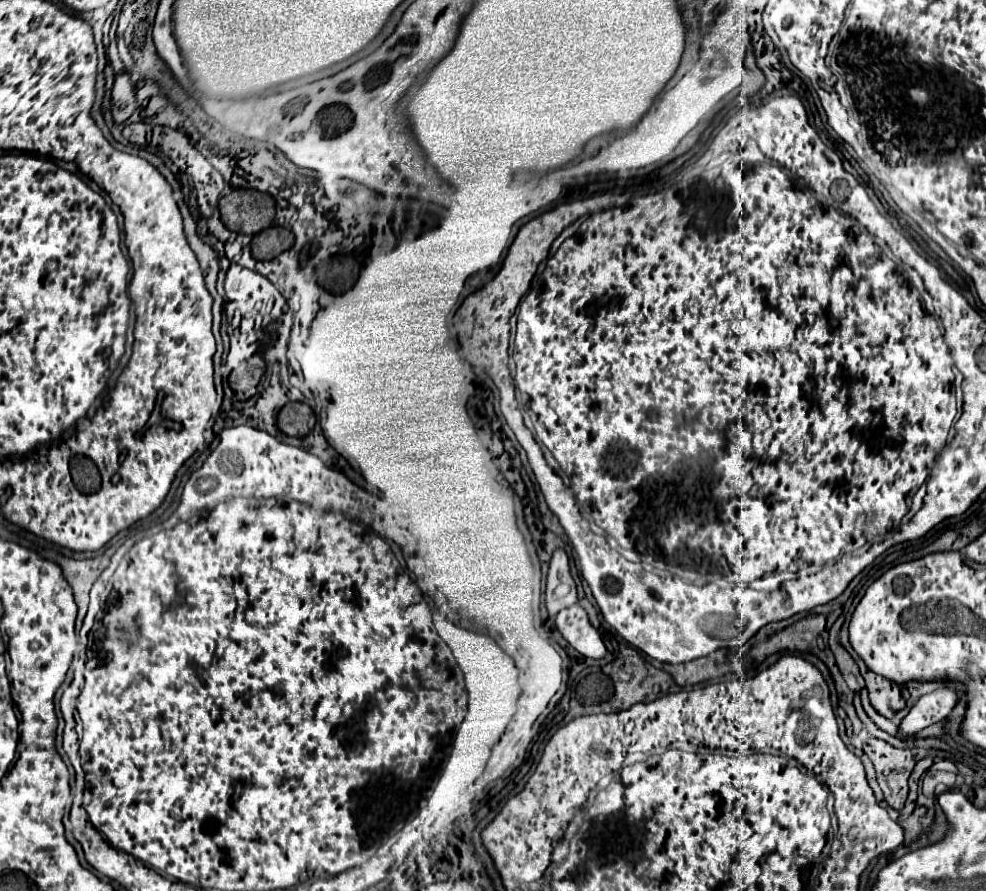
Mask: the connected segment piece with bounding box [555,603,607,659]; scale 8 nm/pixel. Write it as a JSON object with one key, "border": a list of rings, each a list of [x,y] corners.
{"border":[[[575,603],[557,615],[557,629],[559,633],[569,641],[571,647],[575,647],[581,655],[591,657],[591,659],[601,659],[605,657],[607,649],[603,645],[603,639],[599,631],[589,623],[587,611]]]}

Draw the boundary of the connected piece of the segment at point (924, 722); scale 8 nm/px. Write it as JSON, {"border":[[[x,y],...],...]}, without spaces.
{"border":[[[941,687],[935,689],[933,693],[923,695],[913,705],[909,715],[901,721],[901,733],[909,737],[917,735],[921,729],[943,721],[953,711],[955,705],[957,705],[957,691],[949,687]]]}

